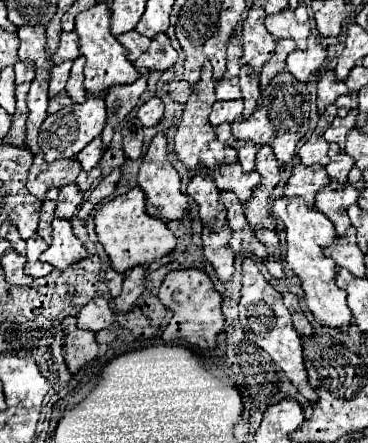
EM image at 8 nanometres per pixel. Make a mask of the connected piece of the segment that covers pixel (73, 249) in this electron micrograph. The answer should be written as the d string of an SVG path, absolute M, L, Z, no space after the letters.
M53 219L51 227L53 227L53 241L51 241L49 249L39 257L41 261L45 261L45 263L63 271L69 265L73 265L77 261L83 261L87 257L87 249L73 235L73 229L71 229L69 221Z

